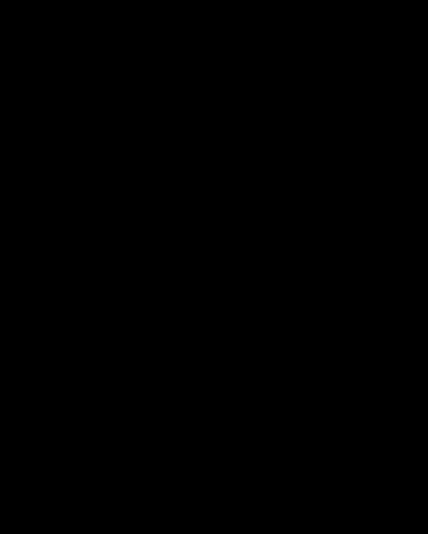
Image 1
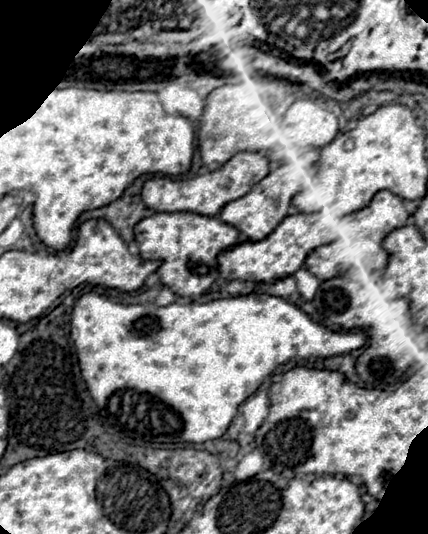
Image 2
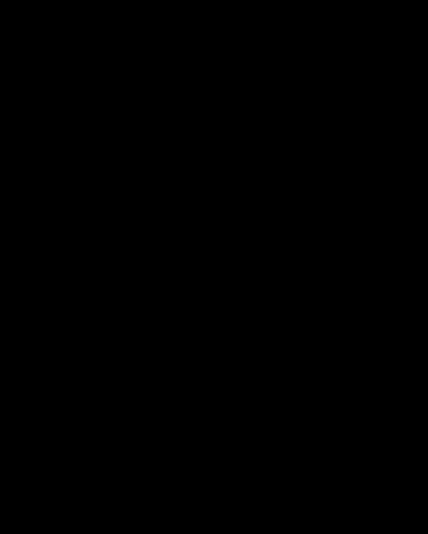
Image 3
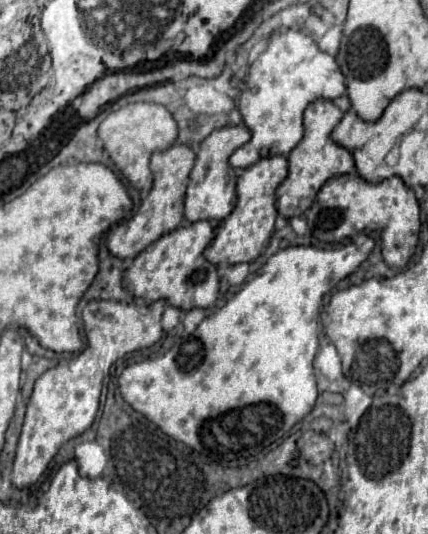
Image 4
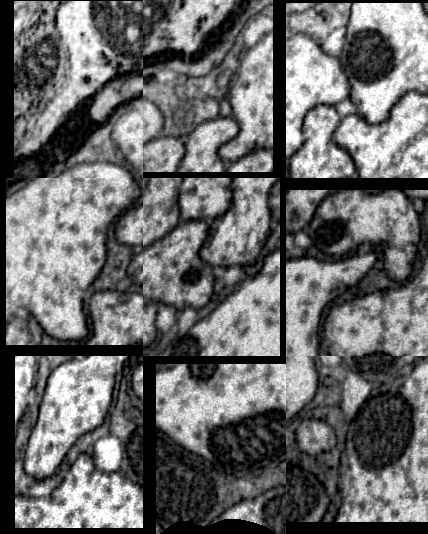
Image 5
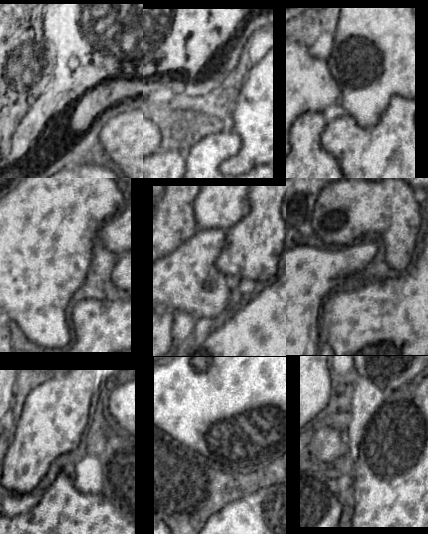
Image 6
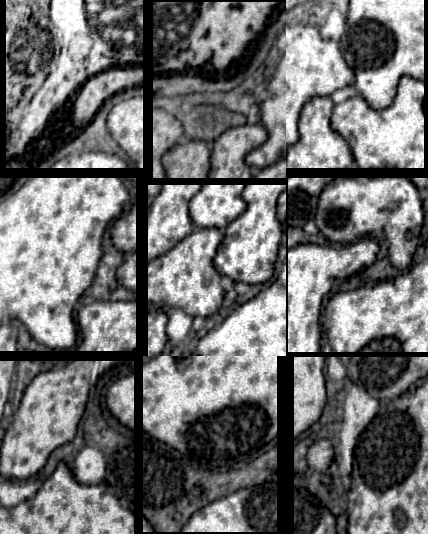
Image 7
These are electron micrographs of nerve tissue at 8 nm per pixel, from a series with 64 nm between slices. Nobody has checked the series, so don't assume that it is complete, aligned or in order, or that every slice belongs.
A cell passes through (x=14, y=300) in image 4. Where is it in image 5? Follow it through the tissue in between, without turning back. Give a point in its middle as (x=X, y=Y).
(x=40, y=250)

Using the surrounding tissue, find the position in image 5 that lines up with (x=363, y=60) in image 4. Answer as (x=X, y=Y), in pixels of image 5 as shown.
(x=363, y=63)

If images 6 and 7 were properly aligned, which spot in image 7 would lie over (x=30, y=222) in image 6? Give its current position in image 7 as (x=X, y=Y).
(x=35, y=222)

